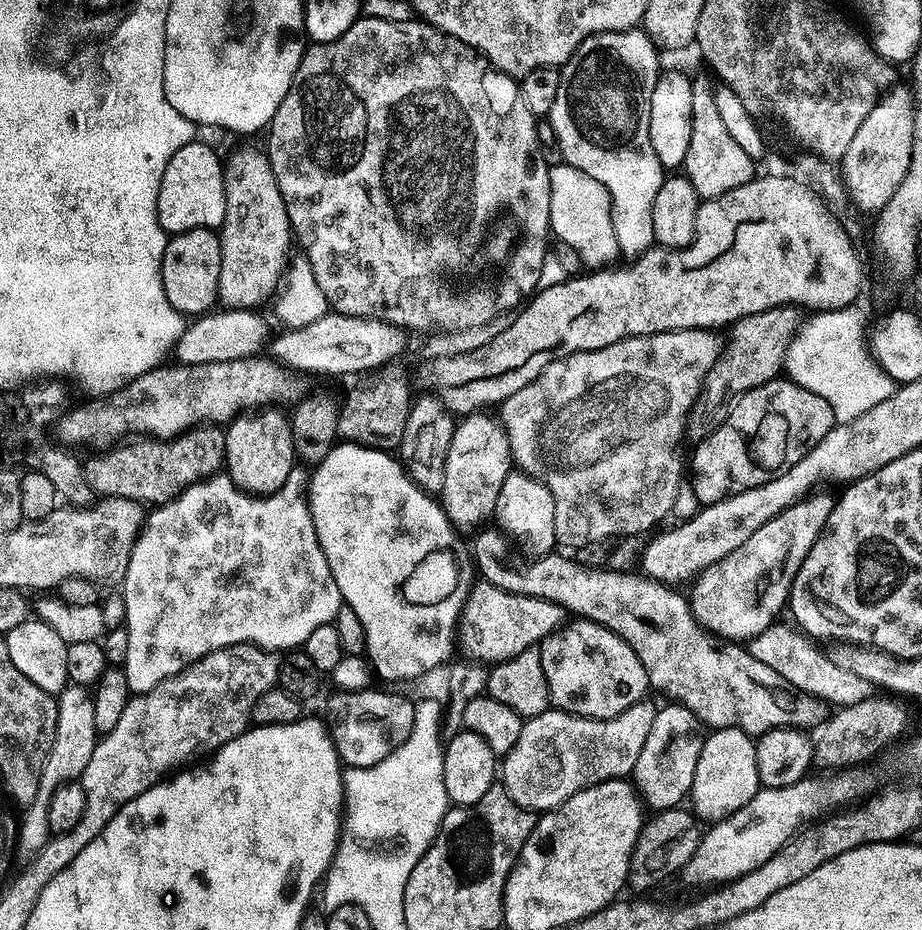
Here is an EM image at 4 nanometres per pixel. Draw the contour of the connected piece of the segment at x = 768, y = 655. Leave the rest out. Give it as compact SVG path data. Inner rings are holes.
M783 622L770 625L766 630L762 630L762 634L752 637L746 644L747 651L758 662L770 666L776 677L797 693L813 697L820 702L826 700L831 706L862 702L866 697L873 695L873 685L858 678L858 674L850 674L850 670L842 670L842 666L838 666L838 662L820 648L823 647L817 646L803 632L792 626L787 628Z

